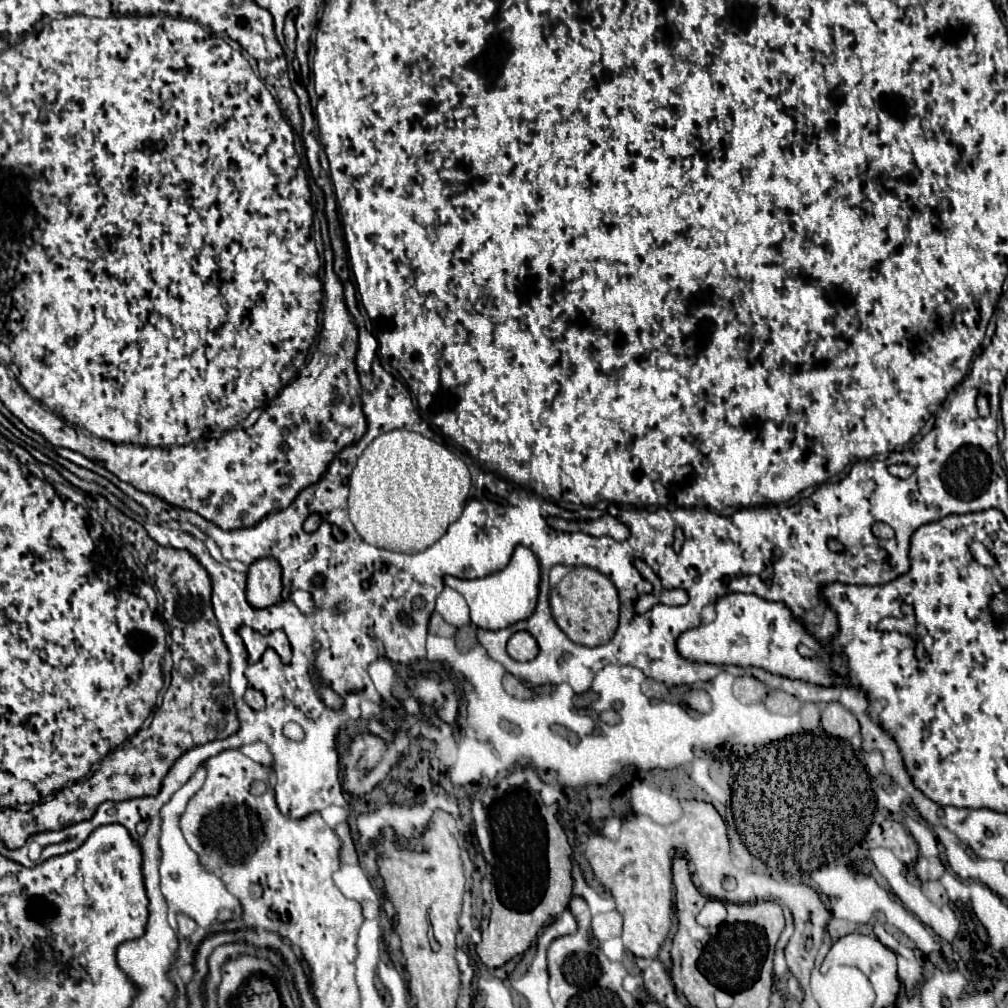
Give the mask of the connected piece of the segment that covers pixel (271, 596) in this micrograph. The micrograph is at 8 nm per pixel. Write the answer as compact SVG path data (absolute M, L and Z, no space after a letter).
M261 558L247 572L247 602L253 608L269 608L281 602L281 566L273 558Z

